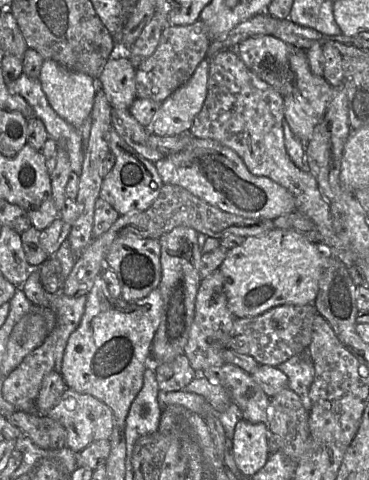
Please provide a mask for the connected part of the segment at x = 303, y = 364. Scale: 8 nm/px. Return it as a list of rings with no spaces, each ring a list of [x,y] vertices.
[[[307,352],[290,357],[277,366],[288,378],[288,388],[299,397],[307,411],[311,410],[309,389],[314,379],[314,367]]]

